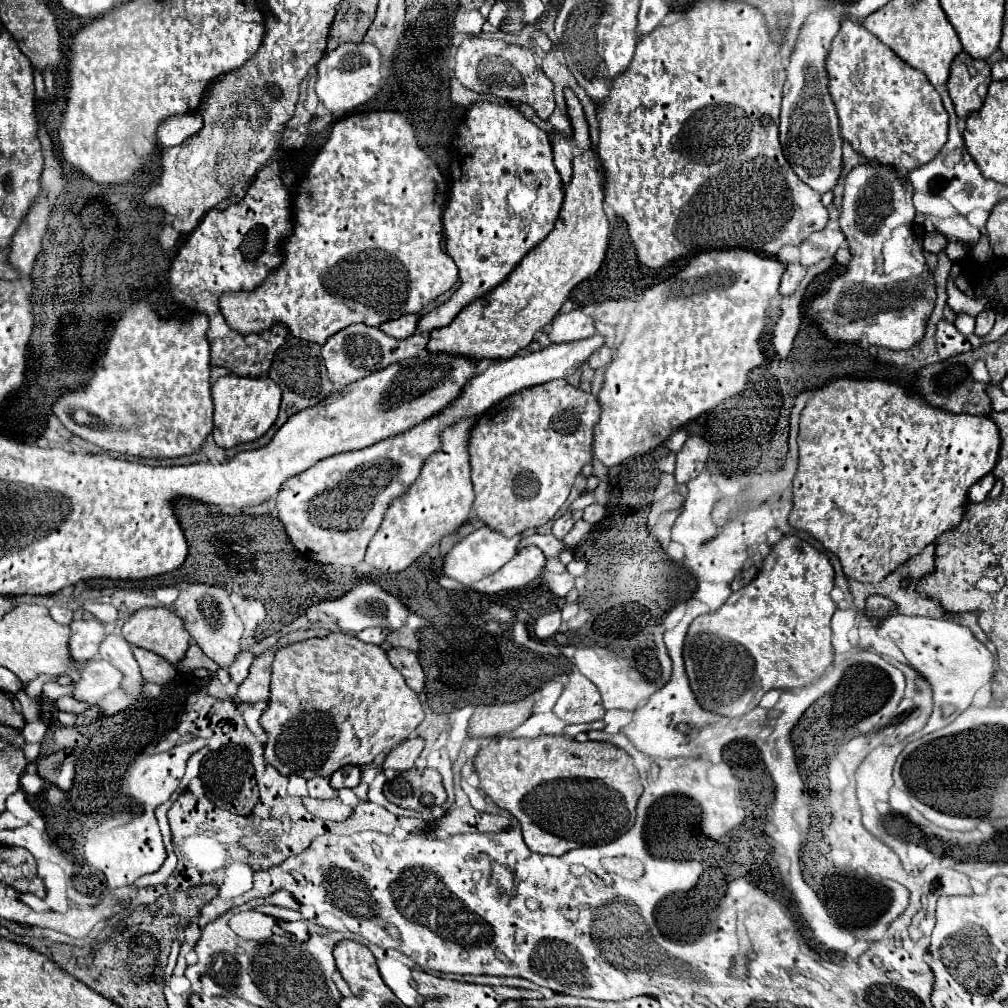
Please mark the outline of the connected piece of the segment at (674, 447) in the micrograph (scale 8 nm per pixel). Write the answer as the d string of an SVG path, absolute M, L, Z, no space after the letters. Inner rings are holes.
M677 430L673 436L667 438L665 446L667 446L671 452L679 452L679 448L683 448L685 440L687 440L687 432L685 432L685 430Z

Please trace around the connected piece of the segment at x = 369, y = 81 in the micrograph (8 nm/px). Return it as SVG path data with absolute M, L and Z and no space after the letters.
M343 44L333 52L327 52L317 64L315 94L319 102L335 116L347 116L357 106L371 100L379 88L381 60L379 50L373 44Z

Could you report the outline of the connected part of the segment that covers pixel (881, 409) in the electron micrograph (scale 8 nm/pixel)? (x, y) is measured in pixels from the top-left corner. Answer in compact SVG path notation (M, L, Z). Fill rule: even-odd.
M837 378L837 380L831 380L825 386L821 386L815 392L815 396L807 402L807 406L803 408L801 420L799 420L797 444L799 444L799 468L797 468L797 474L793 478L793 510L789 514L789 524L799 528L799 530L809 532L829 552L833 552L839 558L847 578L857 580L857 582L865 582L865 584L867 582L877 584L879 580L885 580L893 570L903 566L907 560L921 554L925 546L937 542L937 538L943 532L951 532L961 524L963 514L967 510L967 502L969 502L967 492L977 480L981 480L985 474L989 474L995 468L999 448L1001 448L1001 438L999 438L997 424L989 416L971 416L971 414L947 412L943 408L931 406L919 394L911 394L903 386L887 382L887 380Z

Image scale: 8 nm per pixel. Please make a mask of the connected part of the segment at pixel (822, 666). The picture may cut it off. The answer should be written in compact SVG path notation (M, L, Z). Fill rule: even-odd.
M787 534L777 544L773 544L755 580L751 580L739 592L733 592L717 612L703 614L695 618L689 626L683 660L691 690L695 692L699 704L705 710L723 716L741 716L753 710L767 690L791 690L807 686L813 678L821 676L833 662L829 626L829 620L837 610L835 602L831 600L833 588L835 570L827 554L819 552L817 548L793 534Z

